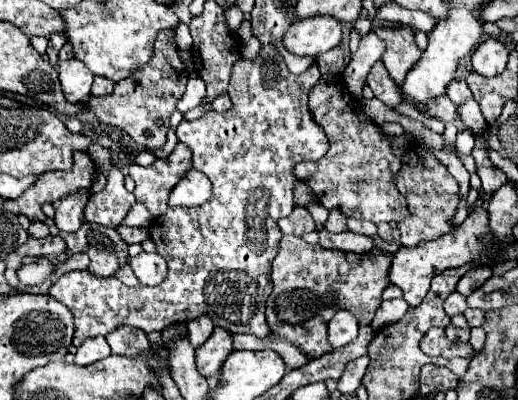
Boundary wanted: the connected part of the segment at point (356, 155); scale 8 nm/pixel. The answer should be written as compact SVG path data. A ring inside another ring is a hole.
M335 47L335 49L331 49L331 51L323 53L323 55L319 55L317 65L319 65L319 71L321 71L321 79L309 93L309 109L311 109L315 121L323 127L323 131L329 137L329 151L319 161L297 163L295 165L295 177L301 183L311 187L311 191L315 193L315 199L321 205L325 205L327 209L341 209L341 213L345 217L359 219L359 221L373 221L373 223L381 223L381 221L387 221L387 223L397 221L399 223L401 219L409 217L407 203L405 203L403 195L395 187L395 175L401 169L401 159L397 159L393 155L389 139L381 135L379 127L363 113L361 103L357 103L351 97L351 93L347 91L347 85L343 83L343 67L347 67L343 47ZM327 73L335 75L333 83L327 83Z

